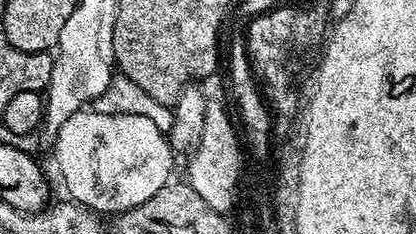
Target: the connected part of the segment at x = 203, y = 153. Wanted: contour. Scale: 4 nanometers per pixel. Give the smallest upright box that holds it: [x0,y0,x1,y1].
[188,101,242,213]

